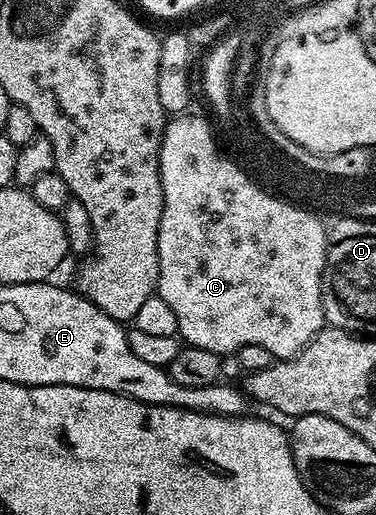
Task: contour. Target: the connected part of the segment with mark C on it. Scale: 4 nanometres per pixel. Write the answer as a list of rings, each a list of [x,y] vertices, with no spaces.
[[[197,116],[187,117],[183,118],[185,119],[184,126],[181,124],[170,135],[163,133],[160,144],[160,178],[164,192],[164,206],[158,227],[160,274],[156,284],[156,293],[162,299],[166,299],[170,311],[174,311],[174,319],[178,319],[178,336],[185,346],[202,348],[221,355],[227,355],[227,353],[234,355],[242,347],[257,345],[266,347],[266,351],[270,351],[273,358],[293,357],[295,353],[302,352],[326,325],[322,307],[322,275],[328,258],[329,230],[324,223],[314,219],[312,212],[296,213],[296,209],[284,209],[284,205],[276,205],[276,201],[269,200],[263,193],[257,192],[252,185],[248,184],[248,181],[245,181],[241,173],[237,172],[236,168],[217,156],[212,145],[212,138],[208,136],[208,129],[202,127],[200,119]]]

